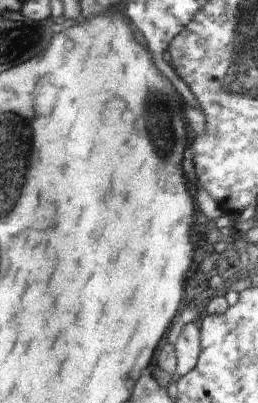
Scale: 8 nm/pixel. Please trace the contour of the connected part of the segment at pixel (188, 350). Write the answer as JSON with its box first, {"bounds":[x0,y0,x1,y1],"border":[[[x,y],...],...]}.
{"bounds":[173,322,201,376],"border":[[[196,322],[185,324],[173,346],[175,356],[177,356],[176,372],[179,376],[185,376],[195,368],[195,364],[199,360],[199,354],[201,354],[199,325]]]}

